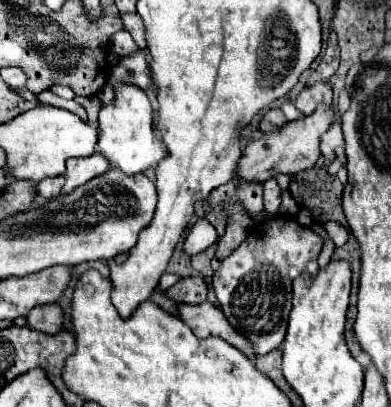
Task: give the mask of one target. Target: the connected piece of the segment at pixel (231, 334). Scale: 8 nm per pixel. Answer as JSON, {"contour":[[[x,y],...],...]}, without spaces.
{"contour":[[[204,301],[198,305],[178,303],[178,315],[186,325],[190,325],[190,329],[194,331],[196,337],[206,339],[206,337],[216,335],[216,337],[224,339],[226,343],[234,345],[236,349],[240,349],[244,355],[248,355],[248,357],[254,355],[250,343],[230,327],[226,315],[210,301]]]}

